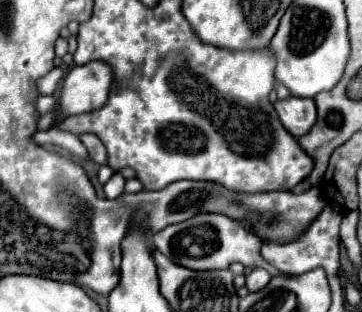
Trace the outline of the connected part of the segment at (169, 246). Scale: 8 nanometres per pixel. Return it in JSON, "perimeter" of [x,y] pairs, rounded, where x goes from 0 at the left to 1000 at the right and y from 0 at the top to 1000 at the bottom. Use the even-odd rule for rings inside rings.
{"perimeter":[[[564,683],[564,689],[536,689],[519,708],[464,721],[459,734],[436,740],[420,760],[425,792],[453,811],[464,830],[475,830],[492,849],[508,849],[536,869],[580,869],[580,862],[630,862],[635,843],[663,837],[674,856],[729,856],[746,881],[785,881],[779,869],[762,869],[724,817],[724,766],[707,760],[702,747],[680,740],[669,715],[630,689],[602,689],[602,683]]]}

